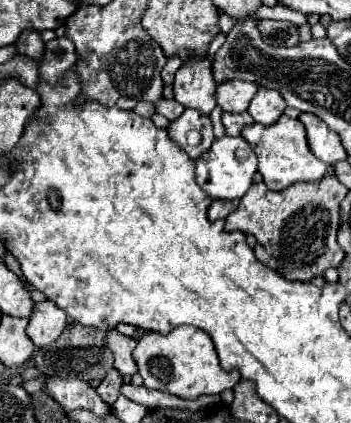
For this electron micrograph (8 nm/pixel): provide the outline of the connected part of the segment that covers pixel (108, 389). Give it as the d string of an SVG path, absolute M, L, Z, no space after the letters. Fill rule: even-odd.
M111 369L107 371L107 375L101 379L99 387L97 387L97 393L103 397L103 401L107 403L115 403L115 399L119 397L119 391L121 391L121 385L123 385L123 377L117 369Z

